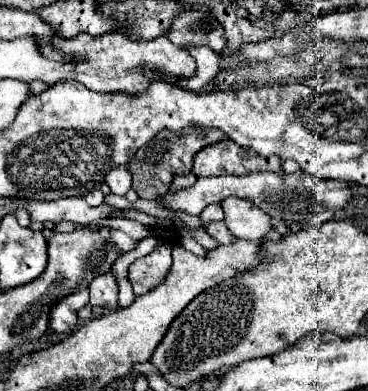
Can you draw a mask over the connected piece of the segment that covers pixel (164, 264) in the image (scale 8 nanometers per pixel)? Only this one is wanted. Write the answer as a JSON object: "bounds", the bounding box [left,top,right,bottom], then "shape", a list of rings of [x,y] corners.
{"bounds":[128,243,172,294],"shape":[[[161,243],[154,248],[152,254],[138,258],[136,262],[130,264],[128,278],[132,282],[134,294],[146,294],[152,290],[156,284],[162,282],[172,265],[172,246],[167,243]]]}

